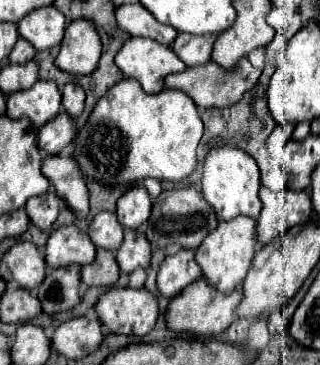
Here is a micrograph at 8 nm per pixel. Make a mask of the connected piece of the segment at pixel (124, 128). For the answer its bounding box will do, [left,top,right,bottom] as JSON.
[73,79,203,187]

